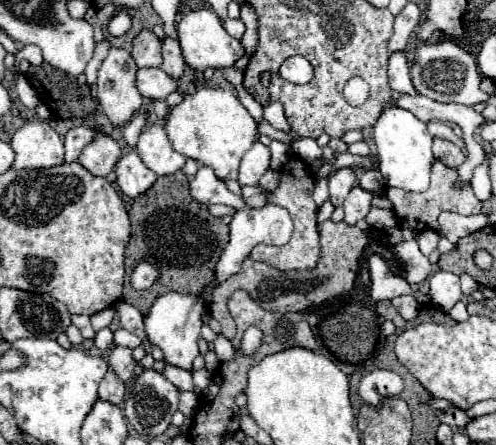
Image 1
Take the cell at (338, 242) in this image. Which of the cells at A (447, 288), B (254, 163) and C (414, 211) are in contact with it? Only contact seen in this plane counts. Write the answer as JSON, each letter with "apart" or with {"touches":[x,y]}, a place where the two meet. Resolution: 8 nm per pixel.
{"A":"apart","B":"apart","C":"apart"}

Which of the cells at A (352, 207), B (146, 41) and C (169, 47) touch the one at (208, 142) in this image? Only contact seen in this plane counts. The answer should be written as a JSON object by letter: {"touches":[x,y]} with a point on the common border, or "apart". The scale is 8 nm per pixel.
{"A":"apart","B":"apart","C":"apart"}

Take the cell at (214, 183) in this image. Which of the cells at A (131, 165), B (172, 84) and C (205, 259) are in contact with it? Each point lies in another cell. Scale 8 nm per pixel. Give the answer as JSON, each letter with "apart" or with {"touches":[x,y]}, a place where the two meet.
{"A":"apart","B":"apart","C":{"touches":[192,196]}}

